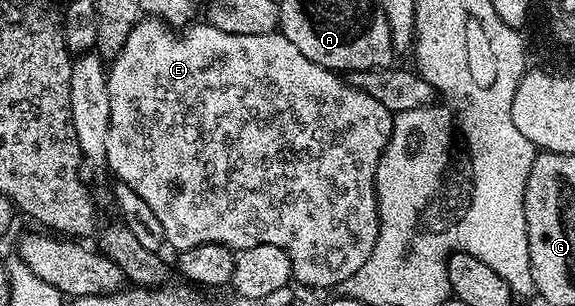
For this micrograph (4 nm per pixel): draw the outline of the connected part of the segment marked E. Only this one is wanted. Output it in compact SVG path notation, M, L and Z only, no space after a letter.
M150 17L145 21L139 21L134 24L134 27L131 29L131 35L113 60L112 66L108 71L110 80L110 132L108 133L106 161L109 170L114 170L121 182L126 183L140 197L144 197L144 205L148 205L148 209L152 209L152 213L156 213L160 225L164 225L164 237L171 248L174 246L173 250L175 252L192 249L196 245L208 245L209 243L222 243L223 246L231 249L245 249L255 247L256 245L276 245L280 249L284 249L284 253L290 258L290 269L293 278L295 280L299 279L304 286L334 287L337 283L338 286L345 284L346 280L358 272L360 265L364 265L368 261L368 257L378 240L378 194L374 191L374 174L394 128L395 116L392 112L384 105L380 105L380 101L368 97L368 93L358 91L350 86L345 78L339 77L335 72L329 71L326 67L321 67L312 61L308 61L308 57L304 57L304 53L300 53L300 49L296 49L296 45L292 45L292 41L288 41L285 35L281 33L273 35L237 35L236 33L224 33L220 29L209 25L203 25L203 27L196 25L190 29L192 31L187 30L185 33L175 33L167 27L165 22L159 21L157 18Z

